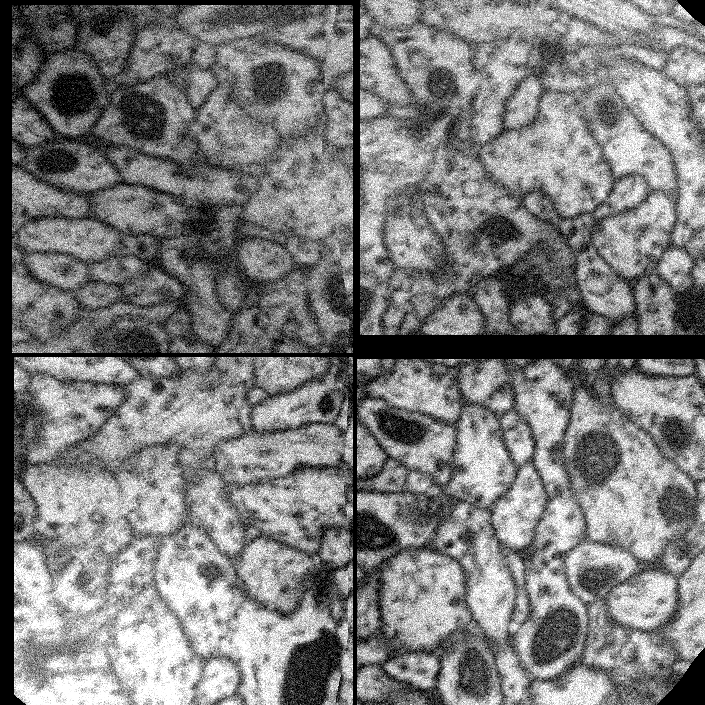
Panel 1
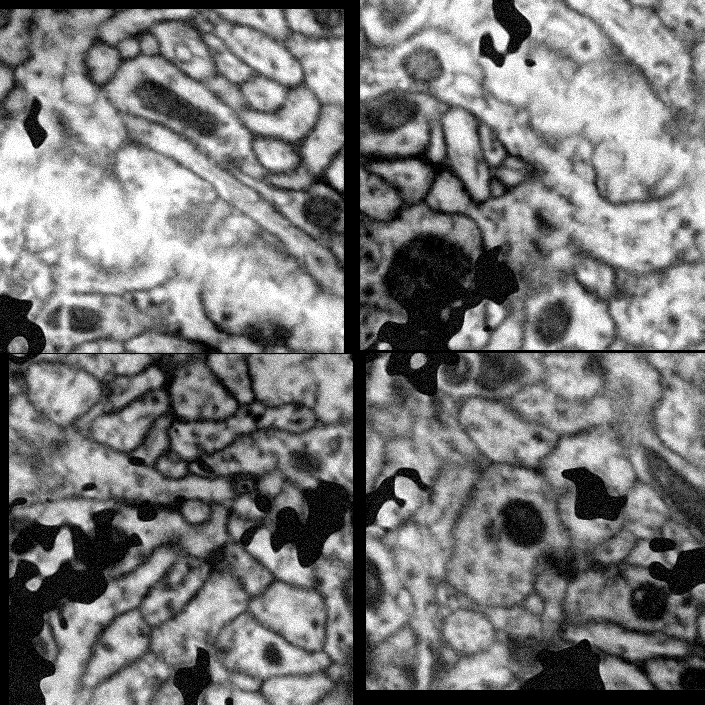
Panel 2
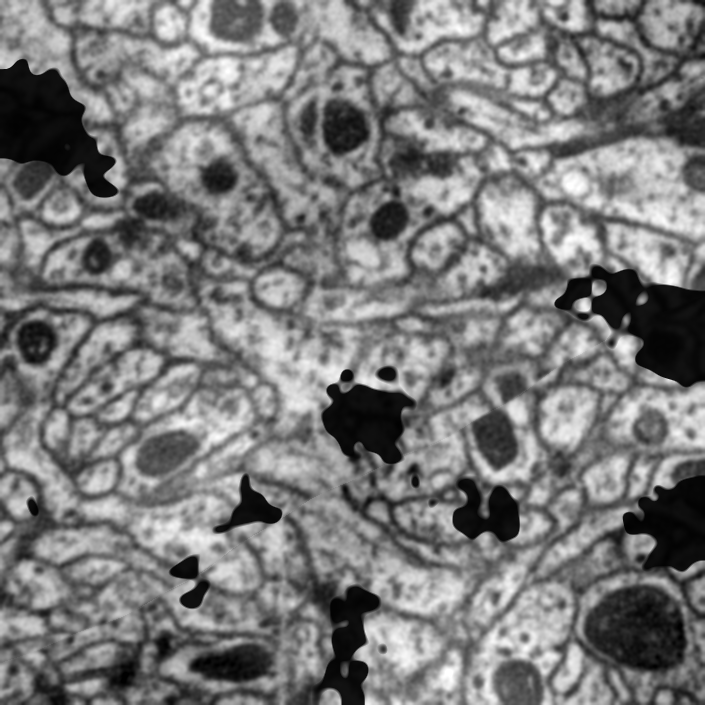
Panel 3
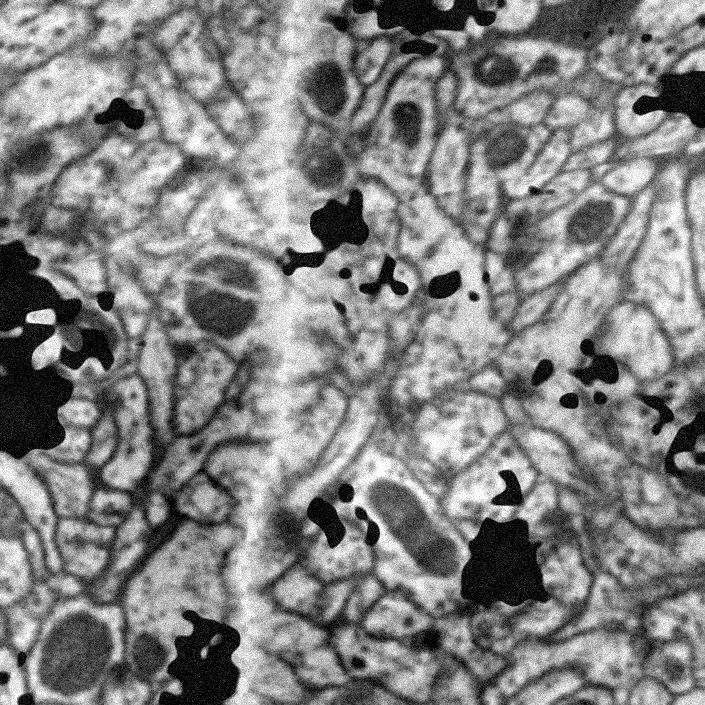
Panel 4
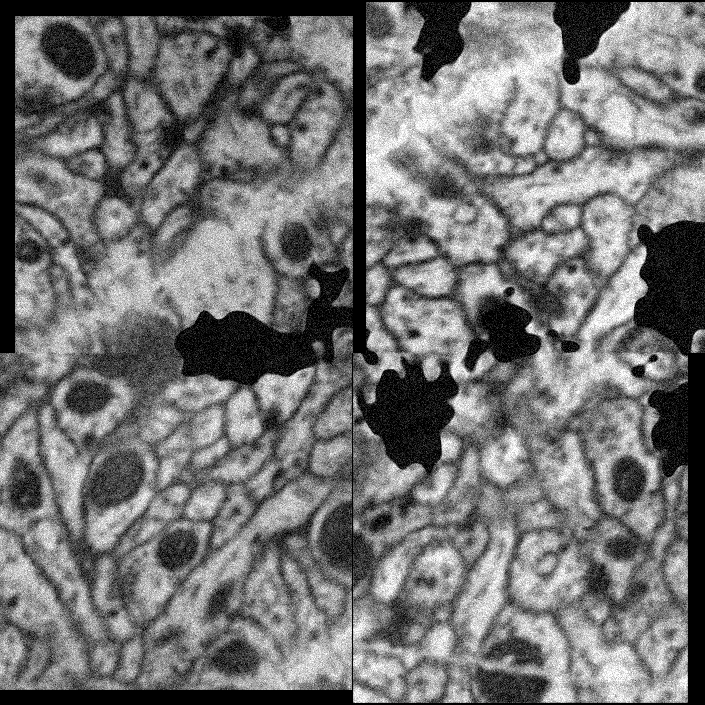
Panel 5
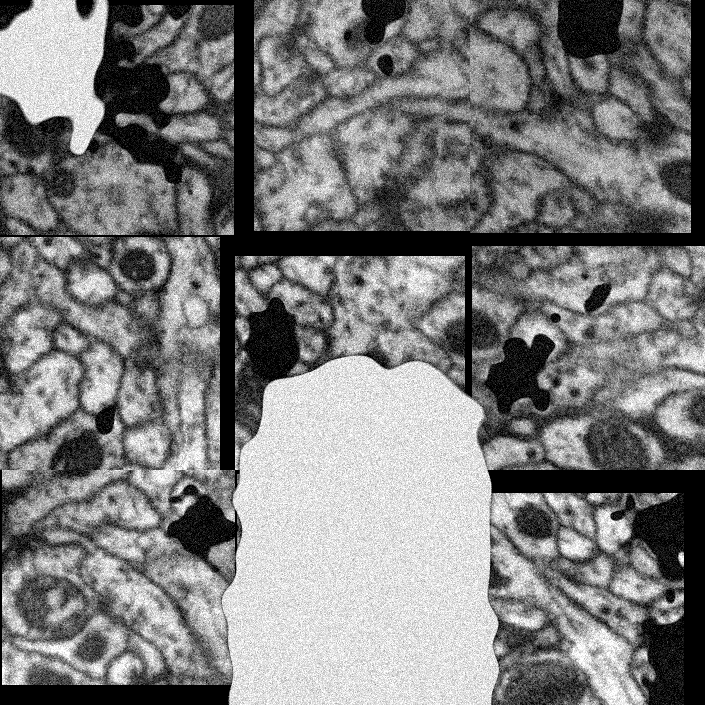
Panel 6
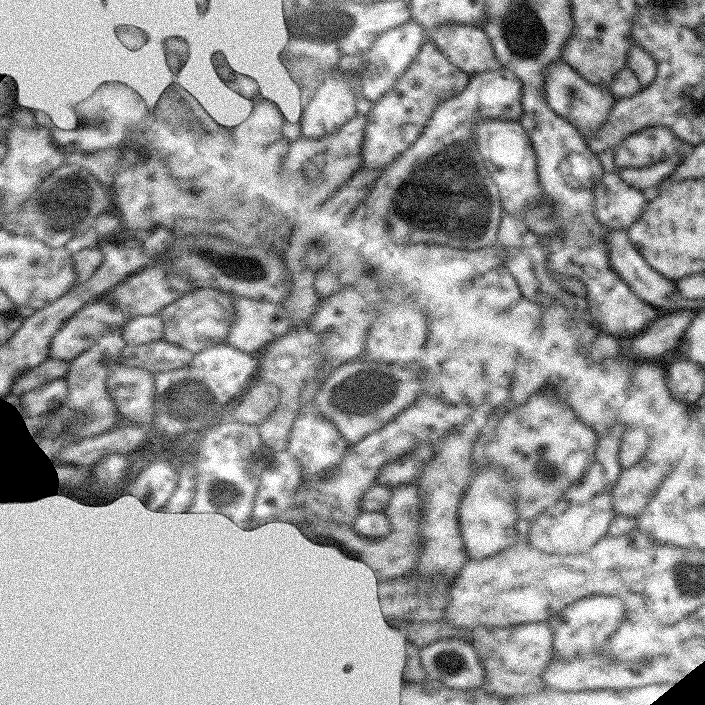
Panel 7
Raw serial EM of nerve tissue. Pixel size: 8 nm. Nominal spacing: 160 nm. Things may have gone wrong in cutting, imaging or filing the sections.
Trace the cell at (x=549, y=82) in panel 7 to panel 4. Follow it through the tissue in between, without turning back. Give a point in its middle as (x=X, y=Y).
(x=392, y=617)

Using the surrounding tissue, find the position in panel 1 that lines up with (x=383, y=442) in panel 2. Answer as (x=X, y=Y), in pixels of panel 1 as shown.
(x=448, y=180)

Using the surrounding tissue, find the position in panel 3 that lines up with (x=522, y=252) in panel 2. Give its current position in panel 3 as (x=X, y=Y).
(x=546, y=613)

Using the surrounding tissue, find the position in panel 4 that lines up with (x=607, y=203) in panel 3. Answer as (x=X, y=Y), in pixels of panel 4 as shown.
(x=210, y=587)

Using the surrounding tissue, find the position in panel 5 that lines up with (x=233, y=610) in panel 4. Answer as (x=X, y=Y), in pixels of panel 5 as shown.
(x=281, y=287)

